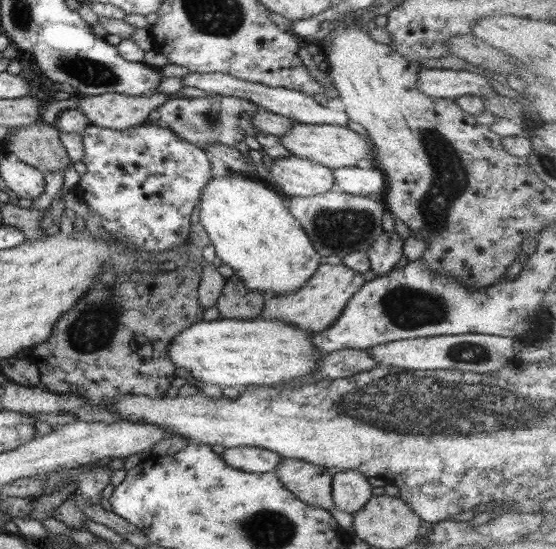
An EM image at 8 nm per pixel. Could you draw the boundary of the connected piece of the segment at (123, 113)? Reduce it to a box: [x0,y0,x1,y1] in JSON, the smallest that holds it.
[75,92,169,131]

